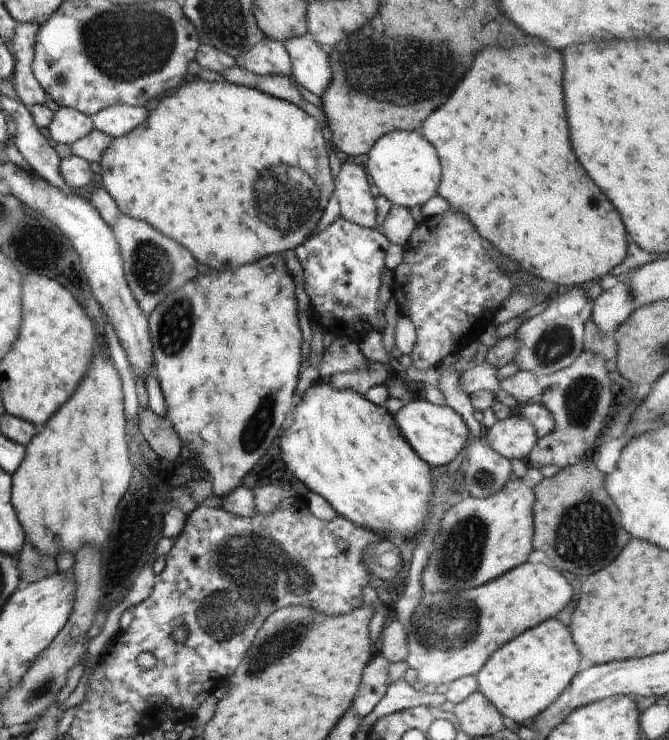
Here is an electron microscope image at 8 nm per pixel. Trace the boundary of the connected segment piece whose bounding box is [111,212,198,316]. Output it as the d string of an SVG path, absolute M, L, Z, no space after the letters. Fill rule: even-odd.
M120 212L111 230L122 256L123 276L144 315L150 316L154 308L160 306L172 290L176 290L180 284L184 284L186 280L198 274L192 254L179 242L168 238L165 234L160 234L145 221L131 218Z

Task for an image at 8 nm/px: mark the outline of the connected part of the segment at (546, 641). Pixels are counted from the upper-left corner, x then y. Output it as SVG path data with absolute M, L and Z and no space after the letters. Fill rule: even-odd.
M554 618L547 619L504 644L491 655L491 658L488 658L475 675L478 691L499 711L500 715L512 718L515 723L522 723L538 717L570 687L571 681L579 674L578 666L581 658L569 628Z

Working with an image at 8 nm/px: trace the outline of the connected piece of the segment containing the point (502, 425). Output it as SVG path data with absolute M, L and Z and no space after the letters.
M512 413L505 420L496 422L485 430L484 438L499 456L524 462L539 440L531 421L522 413Z

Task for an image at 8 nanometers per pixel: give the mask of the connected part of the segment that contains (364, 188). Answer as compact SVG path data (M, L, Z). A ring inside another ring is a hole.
M343 159L340 172L334 180L334 195L340 203L340 214L350 222L360 226L376 229L377 208L367 171L351 160Z

